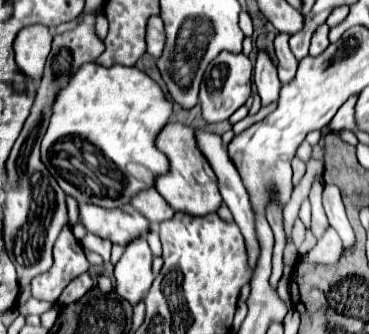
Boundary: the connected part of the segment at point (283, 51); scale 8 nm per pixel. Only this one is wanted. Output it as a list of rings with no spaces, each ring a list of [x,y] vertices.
[[[279,33],[275,37],[275,55],[279,59],[277,69],[279,69],[279,79],[283,85],[291,83],[291,79],[295,79],[295,73],[297,73],[297,59],[293,57],[293,53],[289,49],[287,39],[289,39],[289,35],[285,35],[285,33]]]

